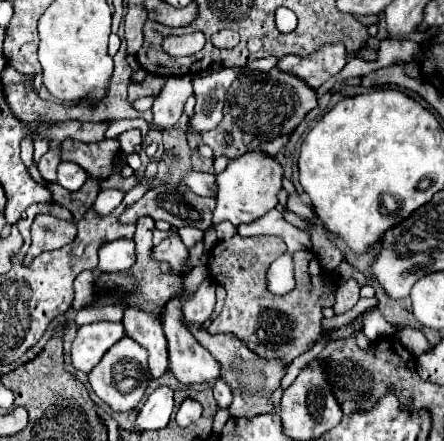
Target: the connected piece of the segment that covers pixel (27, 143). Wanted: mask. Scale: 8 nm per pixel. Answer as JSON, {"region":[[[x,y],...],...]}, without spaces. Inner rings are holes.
{"region":[[[24,139],[20,147],[22,147],[22,161],[24,161],[24,165],[30,169],[30,175],[32,175],[32,179],[34,179],[34,181],[38,181],[40,185],[46,186],[48,182],[44,181],[44,179],[40,177],[40,173],[36,171],[36,165],[32,163],[32,153],[34,153],[34,145],[32,145],[32,139]]]}

